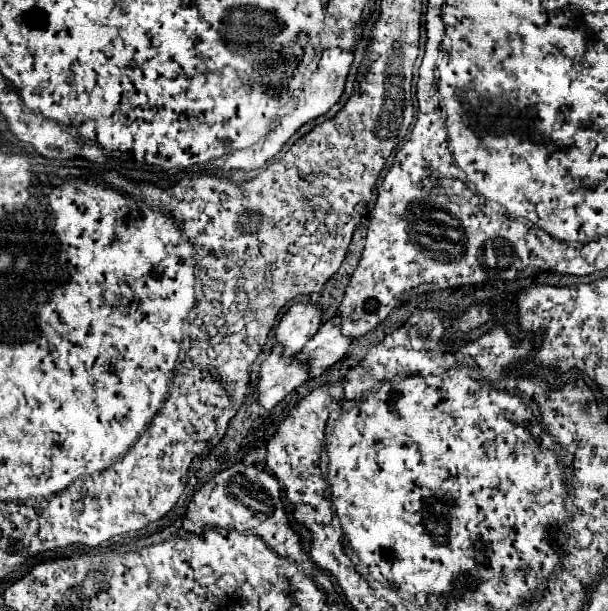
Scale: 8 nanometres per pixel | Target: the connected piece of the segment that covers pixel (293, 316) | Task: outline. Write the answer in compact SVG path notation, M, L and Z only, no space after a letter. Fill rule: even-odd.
M299 302L293 304L281 318L277 326L277 344L283 344L283 354L295 356L303 350L303 346L315 336L321 326L323 308L315 302Z

